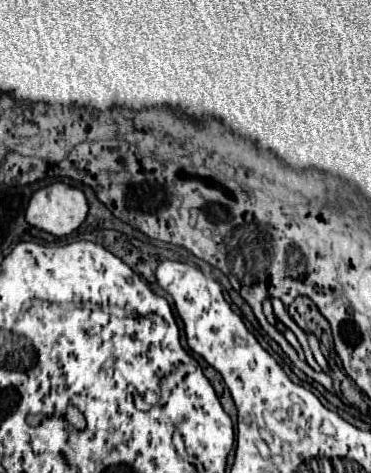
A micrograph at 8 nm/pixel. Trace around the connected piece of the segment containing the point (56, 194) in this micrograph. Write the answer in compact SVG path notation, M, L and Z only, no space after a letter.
M56 182L32 194L26 210L26 220L34 228L52 236L66 236L84 222L86 214L88 202L84 192Z

